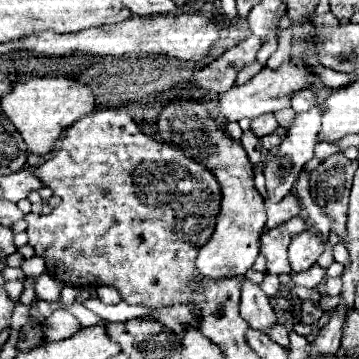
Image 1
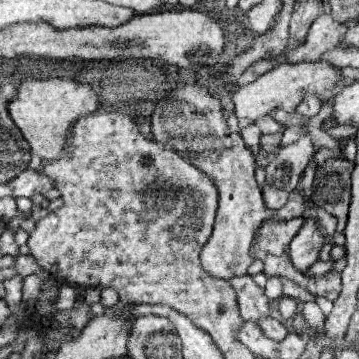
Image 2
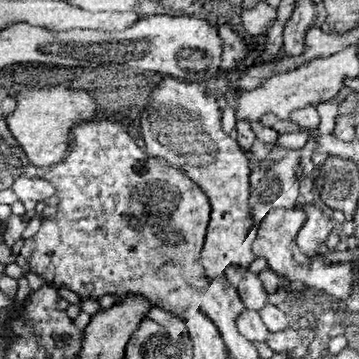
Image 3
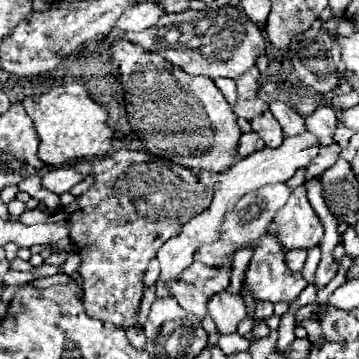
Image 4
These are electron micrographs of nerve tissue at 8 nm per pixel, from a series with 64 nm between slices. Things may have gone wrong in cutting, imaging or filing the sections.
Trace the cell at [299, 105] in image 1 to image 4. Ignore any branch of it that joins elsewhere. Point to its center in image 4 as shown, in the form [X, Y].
[323, 123]

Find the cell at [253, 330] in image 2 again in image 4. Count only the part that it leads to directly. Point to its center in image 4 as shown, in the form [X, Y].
[226, 310]

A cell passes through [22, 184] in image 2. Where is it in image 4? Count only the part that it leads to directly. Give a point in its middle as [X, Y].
[60, 180]

